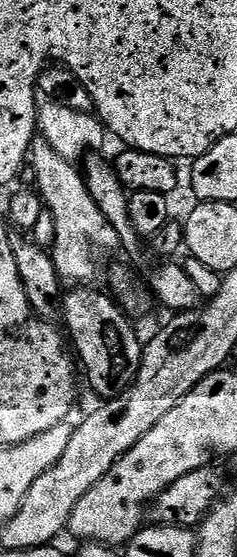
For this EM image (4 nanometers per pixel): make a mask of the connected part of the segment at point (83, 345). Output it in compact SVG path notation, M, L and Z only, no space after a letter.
M74 285L63 294L62 320L77 362L81 370L82 367L86 370L91 389L99 395L99 400L105 401L124 394L133 385L142 364L144 343L138 340L130 324L131 316L109 294L101 295L92 288L90 285Z

